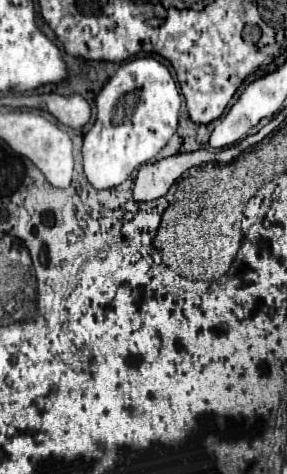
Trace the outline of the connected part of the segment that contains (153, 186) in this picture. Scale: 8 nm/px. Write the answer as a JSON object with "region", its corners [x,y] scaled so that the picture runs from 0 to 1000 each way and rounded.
{"region":[[[836,308],[774,312],[774,316],[683,316],[655,325],[613,325],[592,333],[564,333],[537,346],[502,346],[481,359],[481,371],[467,380],[467,422],[474,426],[516,426],[571,414],[585,397],[669,350],[711,346],[711,342],[808,342],[836,325]]]}

